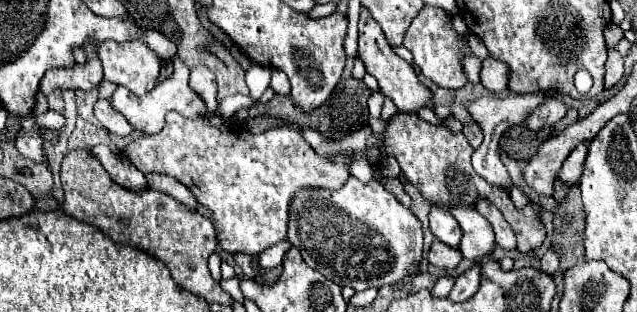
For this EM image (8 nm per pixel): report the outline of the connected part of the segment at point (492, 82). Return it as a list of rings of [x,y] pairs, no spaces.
[[[495,58],[483,60],[481,68],[481,84],[491,92],[507,92],[509,90],[509,66]]]

